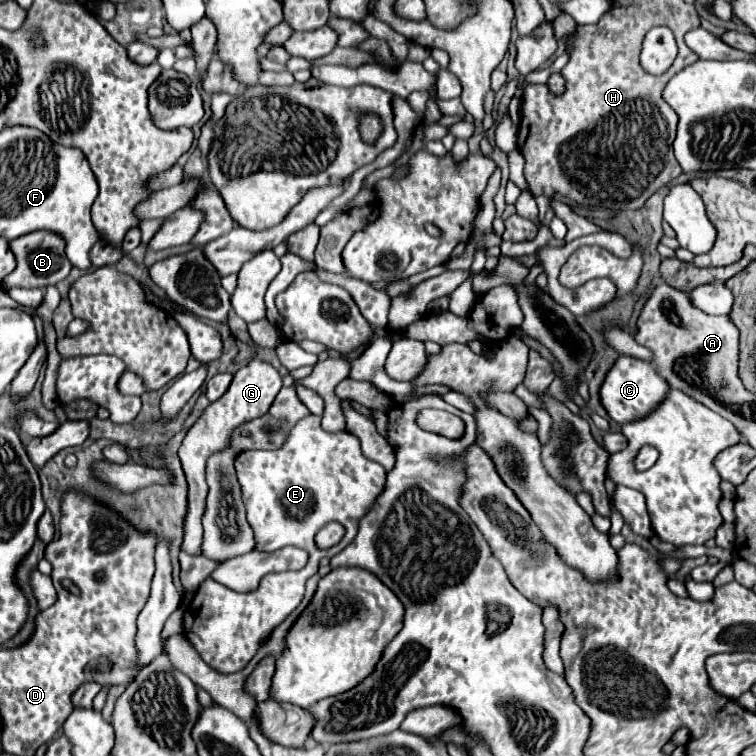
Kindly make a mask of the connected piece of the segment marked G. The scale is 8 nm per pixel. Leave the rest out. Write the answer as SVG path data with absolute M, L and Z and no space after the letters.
M251 360L243 368L239 368L233 376L233 382L229 390L225 392L217 401L209 404L201 418L189 428L181 448L179 448L179 458L183 462L183 470L187 474L189 482L189 512L185 518L185 540L183 540L183 552L189 552L191 556L201 554L201 544L203 544L203 528L201 528L201 514L205 508L205 498L207 498L207 484L205 484L205 462L207 456L225 448L229 442L229 434L235 426L248 422L254 418L262 416L271 408L277 392L281 390L281 376L279 372L261 360Z

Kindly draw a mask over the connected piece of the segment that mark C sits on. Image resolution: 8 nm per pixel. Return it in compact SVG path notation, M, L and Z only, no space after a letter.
M619 356L611 370L605 374L605 380L599 388L599 398L609 418L617 424L623 424L649 414L665 398L667 390L667 382L655 372L655 368L649 362L631 356Z

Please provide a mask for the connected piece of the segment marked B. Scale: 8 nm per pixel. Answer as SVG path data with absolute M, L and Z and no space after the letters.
M31 232L31 234L19 236L17 240L9 240L9 248L15 252L17 268L3 280L7 290L13 286L45 288L65 280L67 274L71 272L69 258L65 256L65 240L61 240L61 236L57 236L55 232Z

